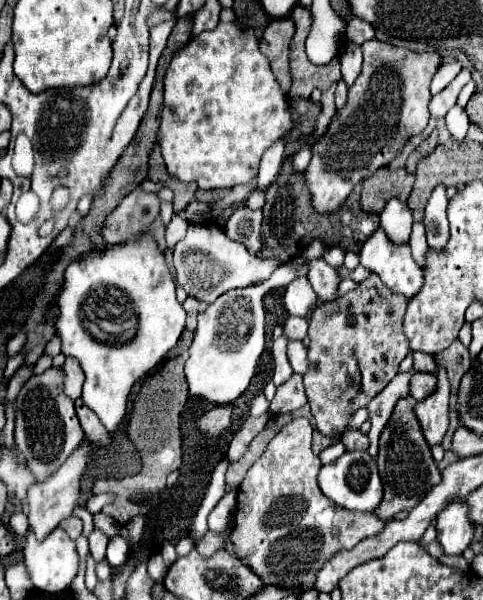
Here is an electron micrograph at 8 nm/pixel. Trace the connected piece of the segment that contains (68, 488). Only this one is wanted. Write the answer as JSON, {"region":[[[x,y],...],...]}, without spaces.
{"region":[[[84,441],[84,445],[80,445],[80,449],[74,453],[74,457],[68,457],[68,461],[52,475],[48,477],[48,481],[44,483],[34,483],[32,489],[28,489],[28,523],[30,523],[30,531],[34,533],[36,539],[44,539],[50,531],[54,531],[58,527],[58,523],[62,519],[66,519],[72,509],[78,505],[78,493],[80,493],[80,479],[86,471],[86,465],[90,461],[90,445]]]}

